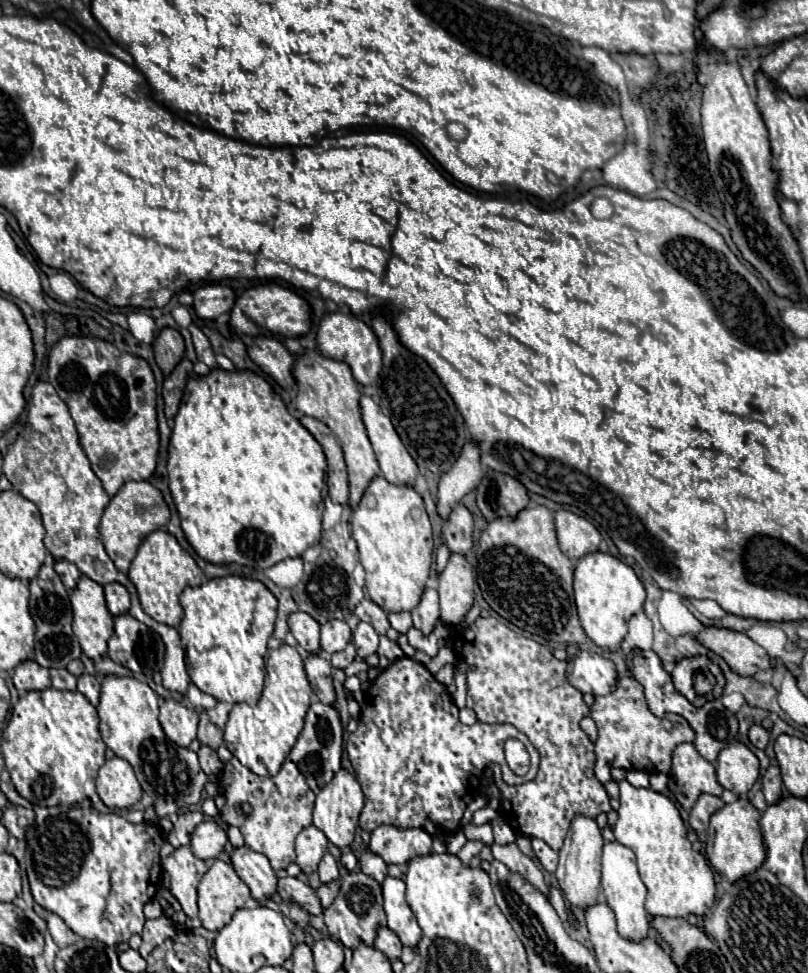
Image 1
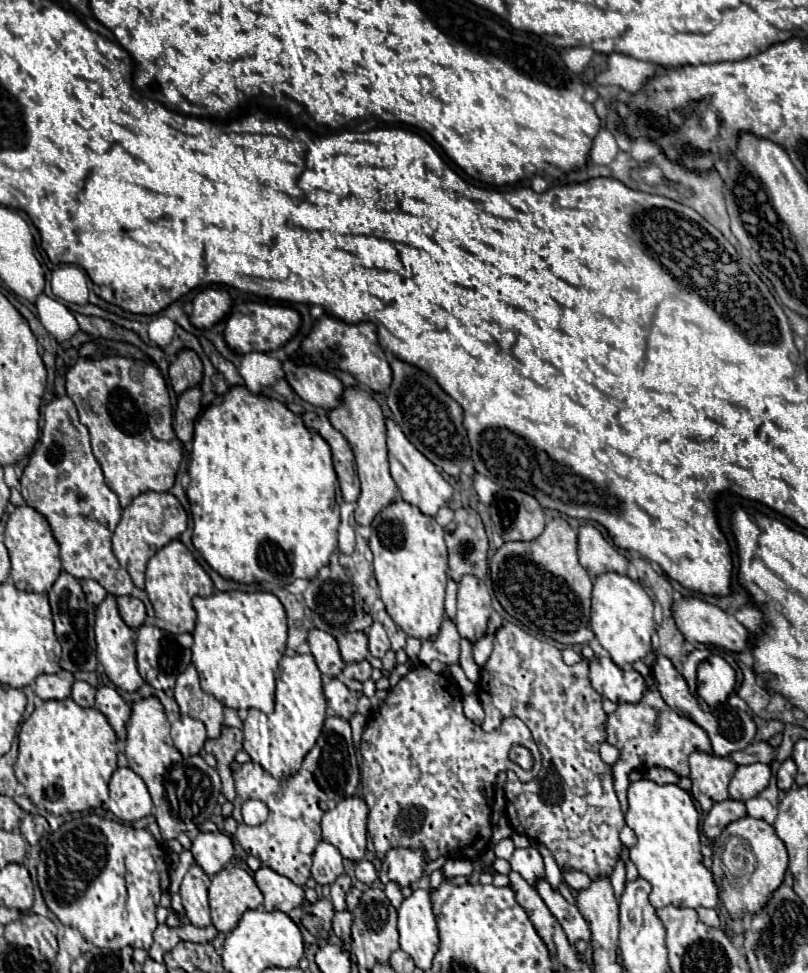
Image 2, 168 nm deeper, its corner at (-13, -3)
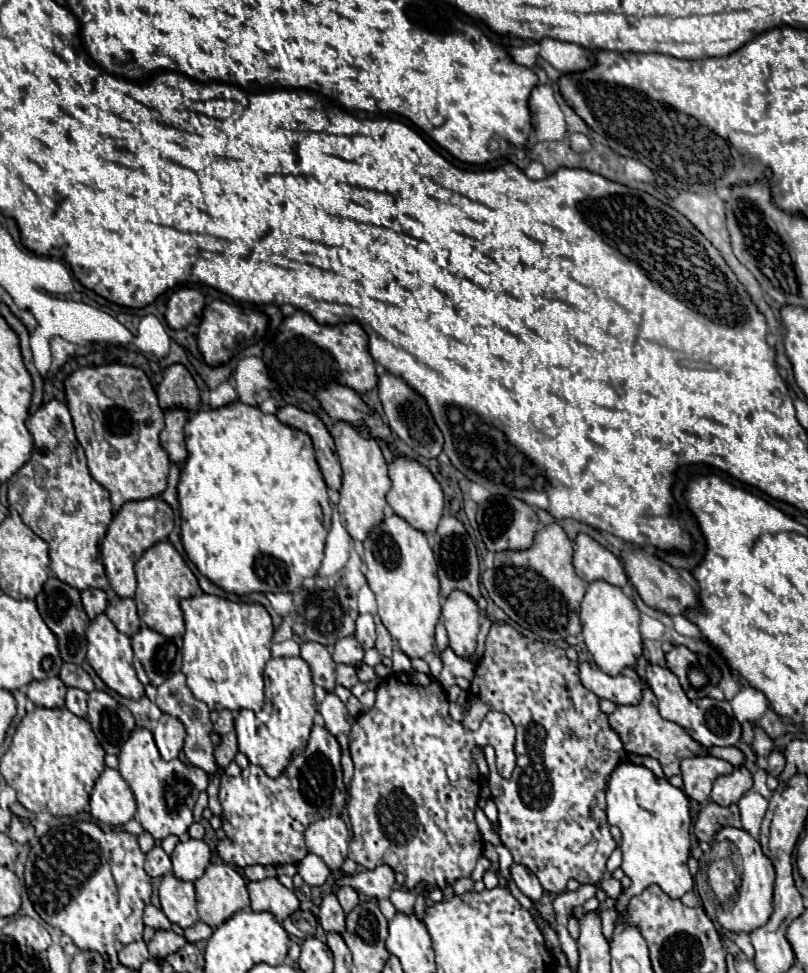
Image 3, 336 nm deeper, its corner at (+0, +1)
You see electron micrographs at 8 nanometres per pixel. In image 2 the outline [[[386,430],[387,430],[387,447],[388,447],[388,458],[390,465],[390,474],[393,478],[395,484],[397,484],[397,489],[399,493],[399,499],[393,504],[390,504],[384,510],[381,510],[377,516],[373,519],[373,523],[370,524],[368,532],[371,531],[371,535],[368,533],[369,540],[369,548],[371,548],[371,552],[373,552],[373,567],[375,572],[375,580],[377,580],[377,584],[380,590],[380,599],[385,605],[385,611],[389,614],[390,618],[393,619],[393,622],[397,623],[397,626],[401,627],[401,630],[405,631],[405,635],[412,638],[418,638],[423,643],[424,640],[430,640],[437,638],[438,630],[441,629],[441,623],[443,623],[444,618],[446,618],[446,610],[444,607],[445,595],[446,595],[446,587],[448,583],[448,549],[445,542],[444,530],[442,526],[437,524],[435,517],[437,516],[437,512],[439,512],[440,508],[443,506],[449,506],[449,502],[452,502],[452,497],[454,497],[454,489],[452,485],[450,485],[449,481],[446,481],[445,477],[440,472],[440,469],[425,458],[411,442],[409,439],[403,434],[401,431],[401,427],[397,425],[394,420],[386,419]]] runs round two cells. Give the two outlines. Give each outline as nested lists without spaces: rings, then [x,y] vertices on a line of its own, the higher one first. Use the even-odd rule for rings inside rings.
[[[386,419],[387,447],[390,474],[399,493],[399,498],[411,506],[417,506],[423,514],[436,517],[443,506],[449,506],[454,497],[454,489],[440,472],[440,469],[425,458],[401,431],[394,420]]]
[[[399,498],[375,516],[369,531],[374,577],[385,611],[408,637],[418,638],[422,643],[437,638],[446,618],[444,601],[449,579],[448,549],[442,526],[435,517],[423,514],[417,506]]]

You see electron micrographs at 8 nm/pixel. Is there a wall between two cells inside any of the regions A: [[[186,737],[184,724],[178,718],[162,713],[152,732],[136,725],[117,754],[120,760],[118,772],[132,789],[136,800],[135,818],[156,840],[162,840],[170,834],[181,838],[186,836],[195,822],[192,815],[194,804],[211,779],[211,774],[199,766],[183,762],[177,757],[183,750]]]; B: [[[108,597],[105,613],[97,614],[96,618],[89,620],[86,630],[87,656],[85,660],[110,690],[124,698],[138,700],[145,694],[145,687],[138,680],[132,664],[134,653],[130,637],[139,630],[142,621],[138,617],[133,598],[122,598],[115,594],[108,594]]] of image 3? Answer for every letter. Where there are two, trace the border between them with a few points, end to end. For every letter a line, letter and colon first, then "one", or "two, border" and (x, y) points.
A: two, border (152, 732), (153, 742), (159, 754), (167, 760), (177, 757)
B: two, border (105, 612), (105, 615), (113, 625), (129, 637)

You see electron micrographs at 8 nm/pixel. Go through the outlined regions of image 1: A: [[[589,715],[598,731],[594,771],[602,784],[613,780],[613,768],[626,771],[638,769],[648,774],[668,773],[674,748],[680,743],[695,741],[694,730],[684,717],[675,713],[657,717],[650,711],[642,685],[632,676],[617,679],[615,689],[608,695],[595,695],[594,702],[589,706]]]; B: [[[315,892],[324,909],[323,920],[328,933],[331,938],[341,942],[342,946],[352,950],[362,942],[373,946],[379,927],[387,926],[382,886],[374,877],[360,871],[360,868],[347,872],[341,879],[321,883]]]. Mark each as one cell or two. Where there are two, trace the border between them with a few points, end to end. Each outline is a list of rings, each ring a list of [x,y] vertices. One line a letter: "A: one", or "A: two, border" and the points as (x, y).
A: one
B: two, border (341, 879), (338, 894), (324, 909)

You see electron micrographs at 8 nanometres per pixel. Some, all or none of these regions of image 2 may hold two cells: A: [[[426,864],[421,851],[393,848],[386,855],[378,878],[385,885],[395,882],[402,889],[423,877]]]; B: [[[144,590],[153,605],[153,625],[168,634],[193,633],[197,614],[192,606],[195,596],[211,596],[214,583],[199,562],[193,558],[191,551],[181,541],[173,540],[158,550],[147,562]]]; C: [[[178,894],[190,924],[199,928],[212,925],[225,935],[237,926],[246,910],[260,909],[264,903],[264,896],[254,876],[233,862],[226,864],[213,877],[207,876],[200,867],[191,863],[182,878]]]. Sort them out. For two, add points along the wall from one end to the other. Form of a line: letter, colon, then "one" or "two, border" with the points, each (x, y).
A: one
B: one
C: two, border (210, 877), (210, 883), (207, 888), (207, 901), (212, 924)

